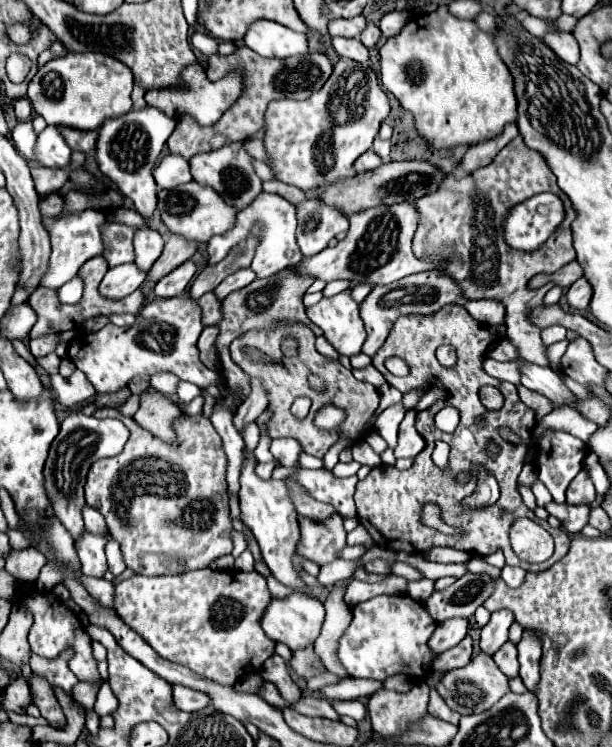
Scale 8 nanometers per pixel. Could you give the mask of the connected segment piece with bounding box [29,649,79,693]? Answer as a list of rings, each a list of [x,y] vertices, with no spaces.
[[[71,649],[65,650],[55,661],[49,661],[47,657],[35,655],[31,653],[31,669],[39,675],[43,675],[51,685],[59,685],[63,687],[67,693],[71,693],[71,687],[79,681],[73,671],[68,667],[68,661],[71,658],[73,651]]]

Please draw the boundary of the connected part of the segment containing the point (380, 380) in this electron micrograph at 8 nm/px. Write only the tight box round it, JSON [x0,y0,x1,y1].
[353,365,385,387]

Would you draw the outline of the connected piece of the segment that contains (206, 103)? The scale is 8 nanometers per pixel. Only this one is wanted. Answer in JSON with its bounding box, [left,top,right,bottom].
[145,65,243,125]

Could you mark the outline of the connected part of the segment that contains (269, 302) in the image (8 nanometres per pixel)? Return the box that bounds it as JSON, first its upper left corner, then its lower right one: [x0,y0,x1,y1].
[217,267,321,397]

